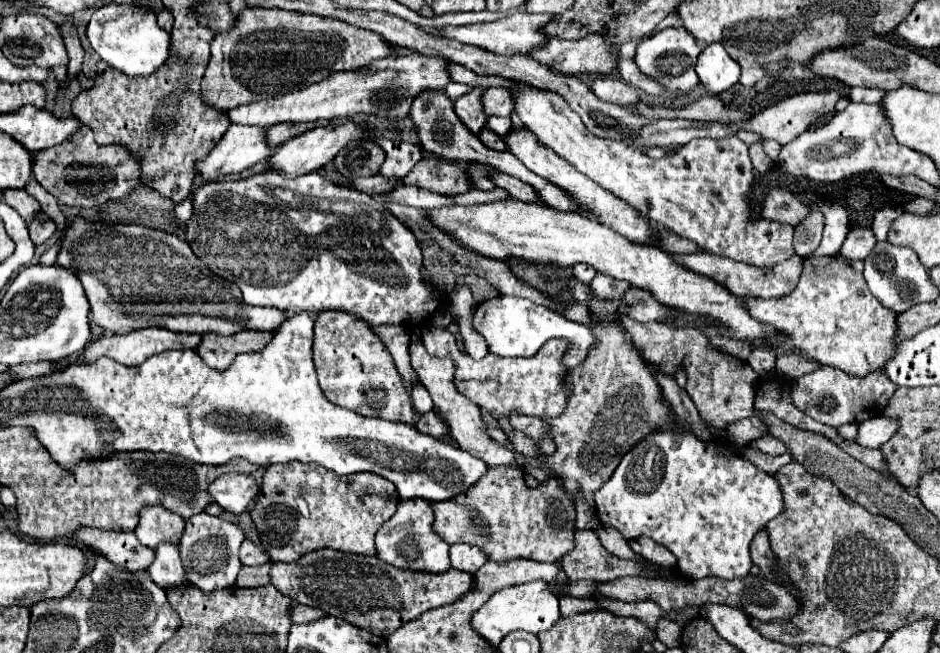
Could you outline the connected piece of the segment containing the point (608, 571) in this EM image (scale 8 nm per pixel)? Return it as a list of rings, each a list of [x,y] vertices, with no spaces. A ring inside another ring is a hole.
[[[576,530],[576,548],[566,558],[562,558],[560,564],[570,580],[594,578],[598,582],[608,582],[620,576],[654,576],[640,564],[616,558],[606,552],[594,530]]]

